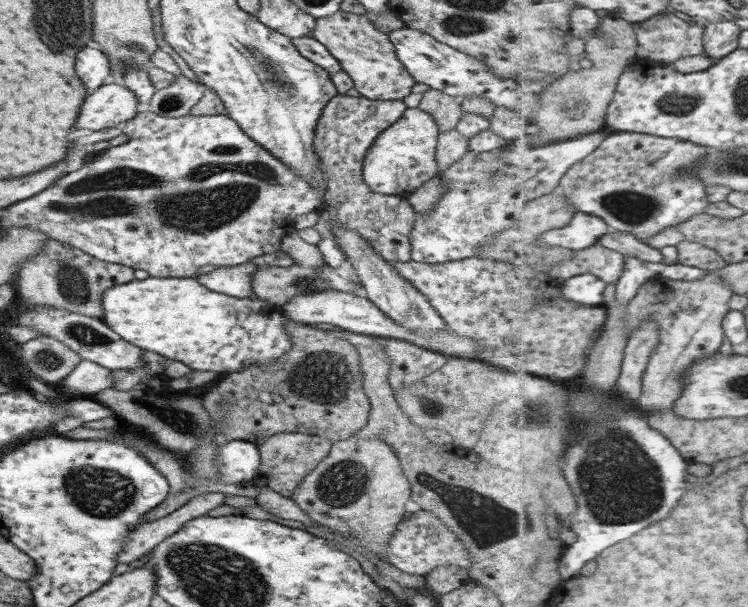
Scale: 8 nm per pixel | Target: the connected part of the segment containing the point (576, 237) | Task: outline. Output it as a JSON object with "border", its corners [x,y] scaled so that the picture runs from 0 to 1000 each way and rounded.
{"border":[[[775,348],[757,376],[730,384],[729,404],[781,412],[795,404],[805,387],[817,379],[818,374],[805,357]]]}

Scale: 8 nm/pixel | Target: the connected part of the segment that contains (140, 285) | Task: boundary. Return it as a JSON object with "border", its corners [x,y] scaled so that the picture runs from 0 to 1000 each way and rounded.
{"border":[[[206,458],[179,460],[168,468],[152,470],[136,486],[138,530],[163,560],[187,570],[193,577],[206,577],[222,590],[246,596],[255,610],[318,613],[334,601],[354,605],[388,577],[390,562],[381,547],[381,537],[392,527],[381,522],[377,506],[349,493],[305,491],[302,484],[289,484],[267,471],[262,458]]]}

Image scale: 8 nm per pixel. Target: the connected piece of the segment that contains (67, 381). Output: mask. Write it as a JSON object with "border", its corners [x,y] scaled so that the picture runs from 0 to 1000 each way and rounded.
{"border":[[[108,593],[100,608],[80,629],[91,647],[126,652],[140,639],[152,636],[154,626],[147,608],[119,593]]]}

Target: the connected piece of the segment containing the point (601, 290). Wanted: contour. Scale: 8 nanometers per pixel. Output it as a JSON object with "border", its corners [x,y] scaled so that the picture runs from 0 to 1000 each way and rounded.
{"border":[[[777,451],[750,465],[753,483],[761,493],[789,506],[807,504],[813,466],[797,451]]]}

